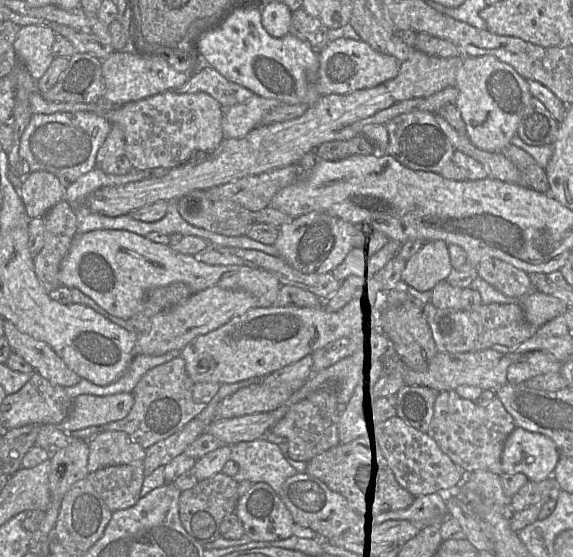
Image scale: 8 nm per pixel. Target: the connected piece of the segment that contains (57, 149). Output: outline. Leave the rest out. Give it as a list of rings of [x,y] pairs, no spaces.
[[[86,111],[56,112],[49,115],[32,113],[31,119],[21,136],[19,155],[28,163],[30,172],[49,172],[55,175],[62,187],[66,189],[80,176],[96,167],[97,153],[106,140],[111,126],[110,122],[105,118]]]

